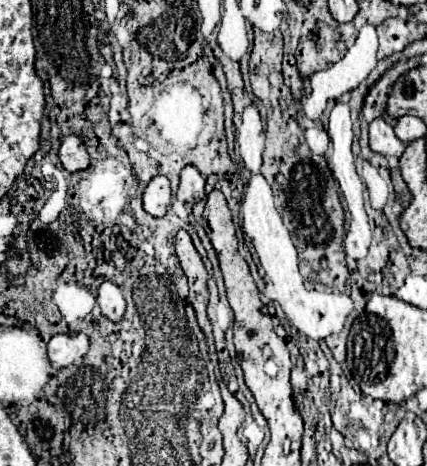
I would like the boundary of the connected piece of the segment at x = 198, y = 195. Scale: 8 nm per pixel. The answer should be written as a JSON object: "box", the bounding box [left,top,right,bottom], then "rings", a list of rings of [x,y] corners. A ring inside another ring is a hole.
{"box":[176,165,204,203],"rings":[[[186,165],[180,173],[180,187],[176,191],[176,199],[184,203],[196,203],[204,199],[204,179],[194,165]]]}

